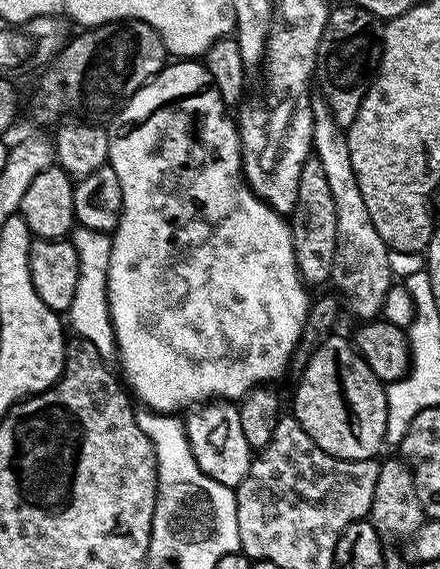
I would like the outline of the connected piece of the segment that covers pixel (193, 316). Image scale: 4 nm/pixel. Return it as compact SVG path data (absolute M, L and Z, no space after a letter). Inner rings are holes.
M173 60L146 86L136 90L128 102L112 115L113 123L108 123L107 126L108 165L113 167L115 176L119 176L119 188L123 192L121 219L111 235L113 247L108 268L109 307L115 328L117 358L121 362L120 373L123 378L125 373L124 381L132 397L138 403L141 401L142 407L158 412L181 412L177 410L183 409L185 405L193 408L206 400L240 400L256 386L276 383L276 378L281 378L284 374L286 376L290 369L290 359L308 318L310 291L302 282L297 267L293 233L289 230L288 221L276 214L246 182L241 168L239 126L234 119L233 122L229 119L228 113L230 111L225 101L219 96L219 88L213 83L211 72L207 72L204 64L197 60Z

